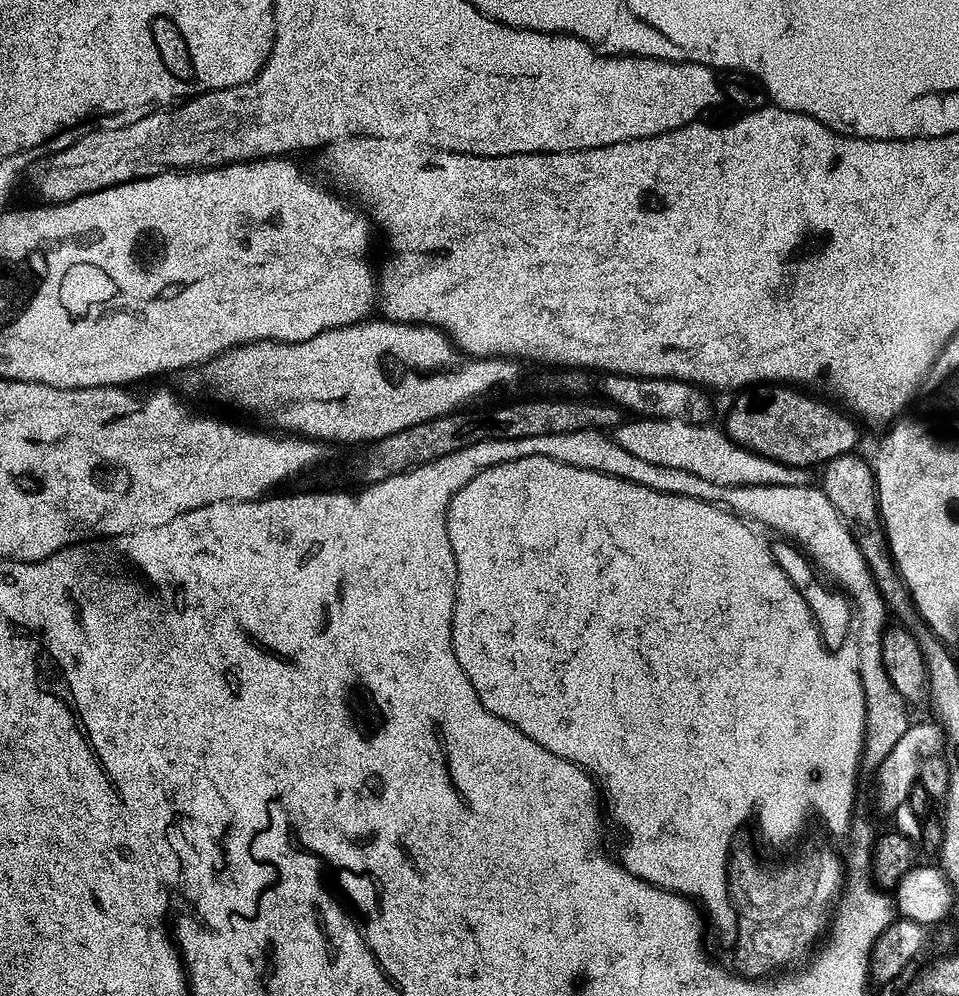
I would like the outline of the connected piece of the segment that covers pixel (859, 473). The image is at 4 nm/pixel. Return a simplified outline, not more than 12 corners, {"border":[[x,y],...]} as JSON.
{"border":[[872,464],[823,465],[824,493],[851,528],[895,615],[914,612],[888,554]]}

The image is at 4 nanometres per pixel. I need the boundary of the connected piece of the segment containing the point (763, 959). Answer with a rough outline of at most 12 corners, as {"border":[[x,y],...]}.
{"border":[[841,855],[729,857],[735,971],[801,965],[841,899]]}

